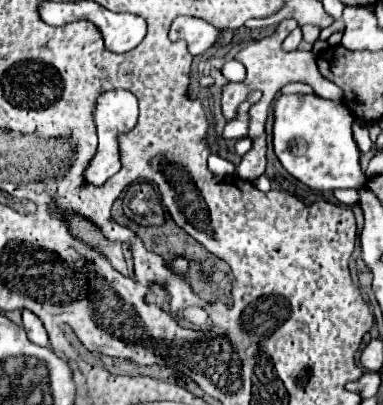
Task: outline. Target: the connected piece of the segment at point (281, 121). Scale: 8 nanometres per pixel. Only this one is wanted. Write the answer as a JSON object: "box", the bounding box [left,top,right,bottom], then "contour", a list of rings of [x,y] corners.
{"box":[272,94,366,190],"contour":[[[280,94],[274,102],[274,128],[272,144],[282,166],[302,184],[312,190],[338,190],[338,188],[362,188],[366,174],[360,168],[360,150],[352,138],[354,114],[344,102],[324,100],[316,94]]]}

